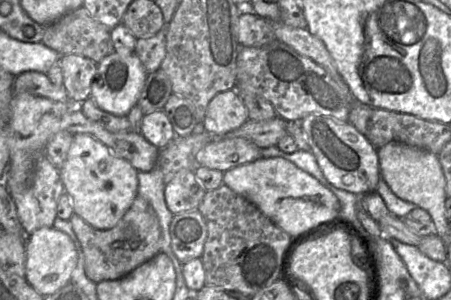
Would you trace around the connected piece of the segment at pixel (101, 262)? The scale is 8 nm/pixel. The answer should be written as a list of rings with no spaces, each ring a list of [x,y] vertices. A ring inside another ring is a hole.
[[[137,195],[121,220],[111,229],[98,230],[73,214],[69,219],[84,252],[86,276],[98,284],[122,279],[137,267],[161,253],[161,228],[152,206]]]

